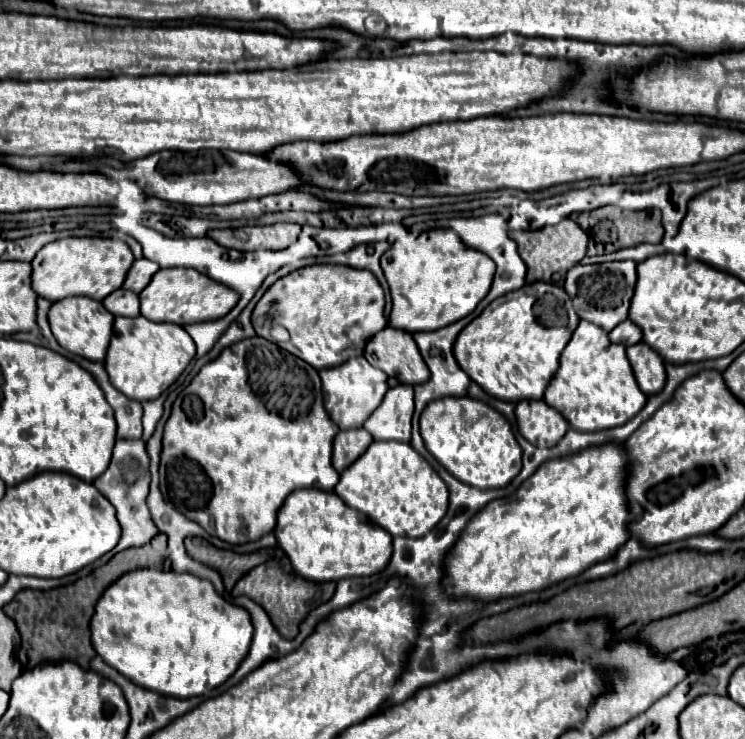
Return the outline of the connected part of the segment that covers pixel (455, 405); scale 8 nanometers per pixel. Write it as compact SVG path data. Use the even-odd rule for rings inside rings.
M446 396L430 402L420 416L420 434L428 452L460 482L468 486L504 488L522 470L522 448L508 420L482 400Z

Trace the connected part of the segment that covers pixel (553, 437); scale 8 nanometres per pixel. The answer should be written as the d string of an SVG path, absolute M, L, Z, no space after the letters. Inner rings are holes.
M520 400L516 406L520 434L534 446L552 448L568 432L564 416L544 400Z

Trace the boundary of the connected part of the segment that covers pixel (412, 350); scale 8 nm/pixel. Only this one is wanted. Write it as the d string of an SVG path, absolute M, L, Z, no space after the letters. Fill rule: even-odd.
M386 326L384 330L380 330L378 334L374 334L370 338L370 342L366 344L366 350L364 350L364 356L366 360L372 364L372 366L378 366L382 372L386 372L390 378L396 378L398 382L402 384L422 384L426 382L426 378L430 376L428 372L428 366L426 362L422 360L420 352L418 352L418 346L412 338L410 332L406 330L398 330L398 328L392 328L392 326Z

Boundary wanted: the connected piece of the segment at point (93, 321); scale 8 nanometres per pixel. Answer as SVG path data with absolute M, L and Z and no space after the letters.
M86 296L58 300L52 304L52 308L48 312L48 320L50 320L50 328L62 348L66 348L68 352L78 354L82 358L88 358L88 360L96 360L96 362L104 360L106 348L112 338L114 316L102 306L102 302L86 298Z

